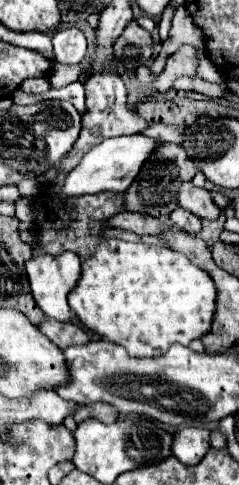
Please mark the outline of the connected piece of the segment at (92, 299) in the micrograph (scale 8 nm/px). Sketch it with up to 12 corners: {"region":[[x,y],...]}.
{"region":[[102,240],[68,304],[156,356],[210,330],[216,288],[166,246]]}

